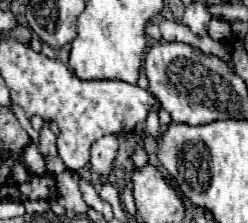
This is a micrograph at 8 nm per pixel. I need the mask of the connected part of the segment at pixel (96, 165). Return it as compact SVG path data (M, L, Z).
M105 135L91 147L91 171L95 171L101 179L107 179L113 171L113 163L119 149L119 135Z

